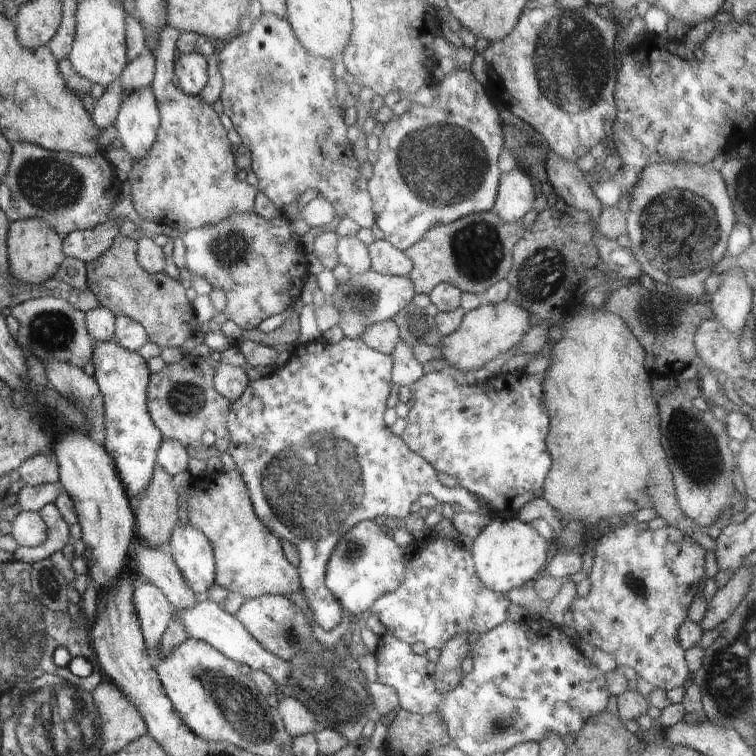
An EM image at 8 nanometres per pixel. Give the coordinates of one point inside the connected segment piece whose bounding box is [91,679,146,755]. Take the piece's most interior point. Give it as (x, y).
(121, 723)

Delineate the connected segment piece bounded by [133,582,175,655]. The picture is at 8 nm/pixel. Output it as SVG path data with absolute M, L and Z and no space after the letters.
M150 582L134 589L133 602L146 648L154 655L172 620L175 606Z

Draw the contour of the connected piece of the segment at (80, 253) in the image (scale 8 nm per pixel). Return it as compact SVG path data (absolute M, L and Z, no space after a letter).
M123 217L108 219L94 228L74 230L62 241L62 252L66 257L76 258L88 264L100 258L119 233Z

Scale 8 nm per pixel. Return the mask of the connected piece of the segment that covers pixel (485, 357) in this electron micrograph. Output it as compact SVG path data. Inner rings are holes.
M508 300L500 304L483 302L478 308L466 312L458 330L441 337L439 352L441 358L449 362L449 366L454 366L464 373L472 372L486 366L500 354L511 353L529 328L530 314L523 306L516 306Z

